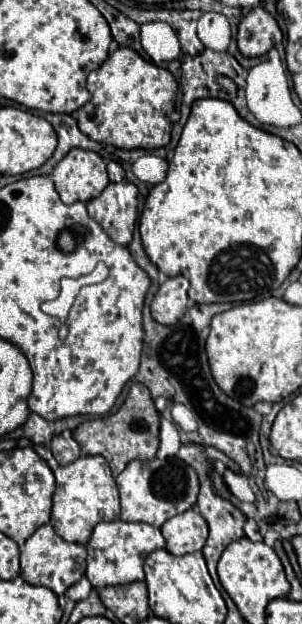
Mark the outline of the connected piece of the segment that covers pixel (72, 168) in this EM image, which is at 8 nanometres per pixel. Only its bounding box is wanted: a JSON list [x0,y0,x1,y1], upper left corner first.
[52,148,108,204]

